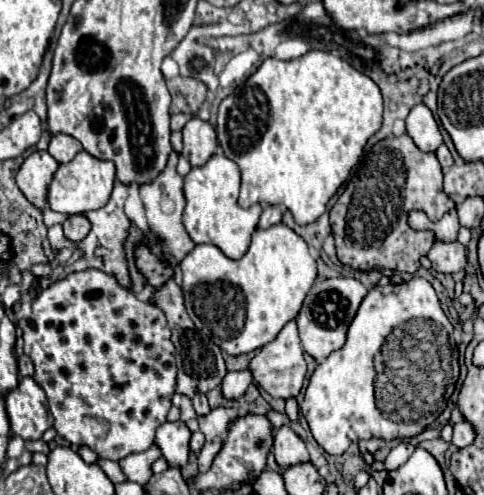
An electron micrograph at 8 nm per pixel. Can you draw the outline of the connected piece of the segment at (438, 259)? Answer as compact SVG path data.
M436 240L434 248L428 252L428 258L432 262L432 268L442 274L454 274L466 268L466 248L460 242L444 244Z

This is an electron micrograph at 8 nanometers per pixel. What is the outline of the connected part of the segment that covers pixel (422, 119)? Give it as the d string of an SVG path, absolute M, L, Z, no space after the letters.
M416 104L406 118L408 136L422 152L436 152L442 144L442 134L432 112L424 104Z

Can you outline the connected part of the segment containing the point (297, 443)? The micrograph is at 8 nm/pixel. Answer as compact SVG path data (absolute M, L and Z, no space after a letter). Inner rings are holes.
M282 426L274 436L274 456L276 456L276 462L280 464L282 470L288 466L294 466L294 464L310 462L310 454L306 450L306 444L288 426Z

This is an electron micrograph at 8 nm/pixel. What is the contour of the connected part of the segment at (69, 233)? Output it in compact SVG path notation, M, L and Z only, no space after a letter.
M70 216L62 226L64 226L64 236L72 242L82 242L90 232L90 222L84 216Z

